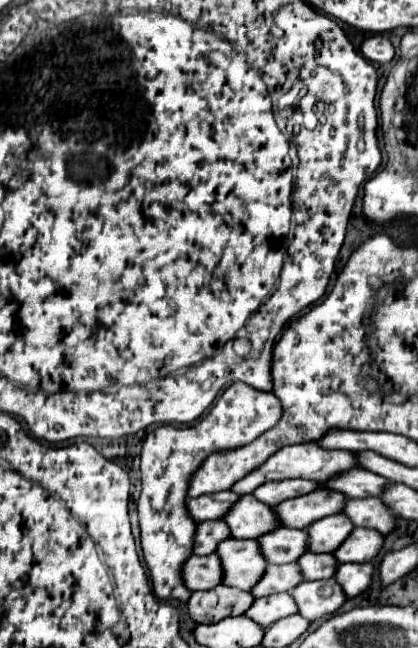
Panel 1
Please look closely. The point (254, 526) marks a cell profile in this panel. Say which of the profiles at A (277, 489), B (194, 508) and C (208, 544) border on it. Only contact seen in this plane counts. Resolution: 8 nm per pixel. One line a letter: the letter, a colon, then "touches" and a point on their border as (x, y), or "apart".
A: touches (261, 501)
B: touches (229, 508)
C: touches (226, 527)

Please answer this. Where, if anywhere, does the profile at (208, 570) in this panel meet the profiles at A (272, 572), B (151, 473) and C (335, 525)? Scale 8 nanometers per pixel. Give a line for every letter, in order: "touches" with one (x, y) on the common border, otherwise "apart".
A: apart
B: touches (181, 575)
C: apart

